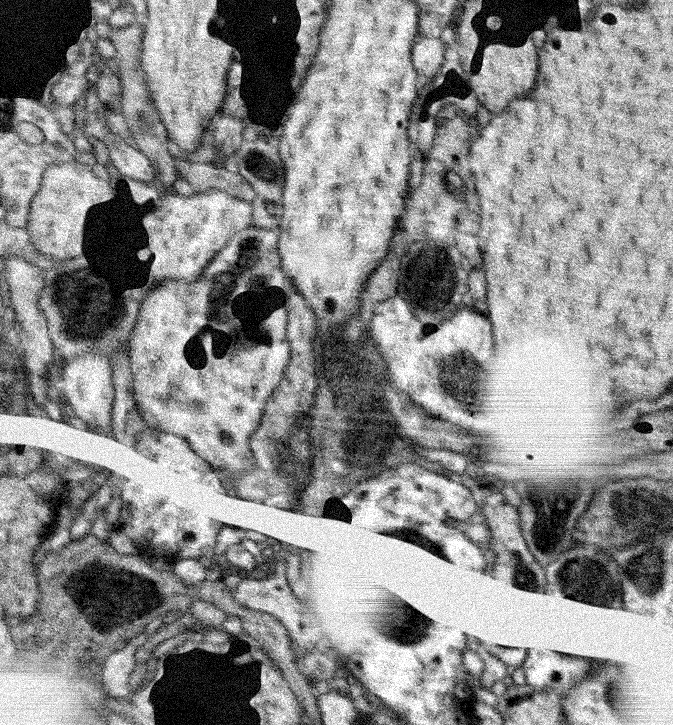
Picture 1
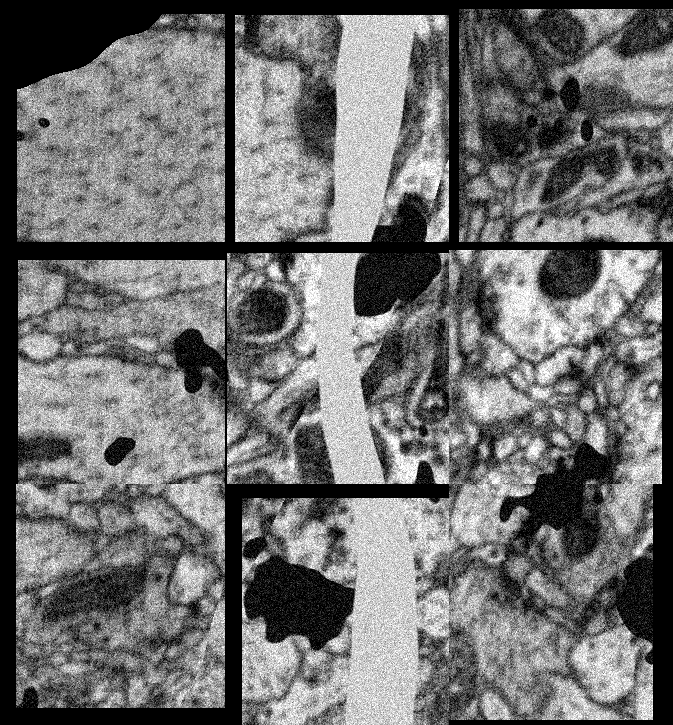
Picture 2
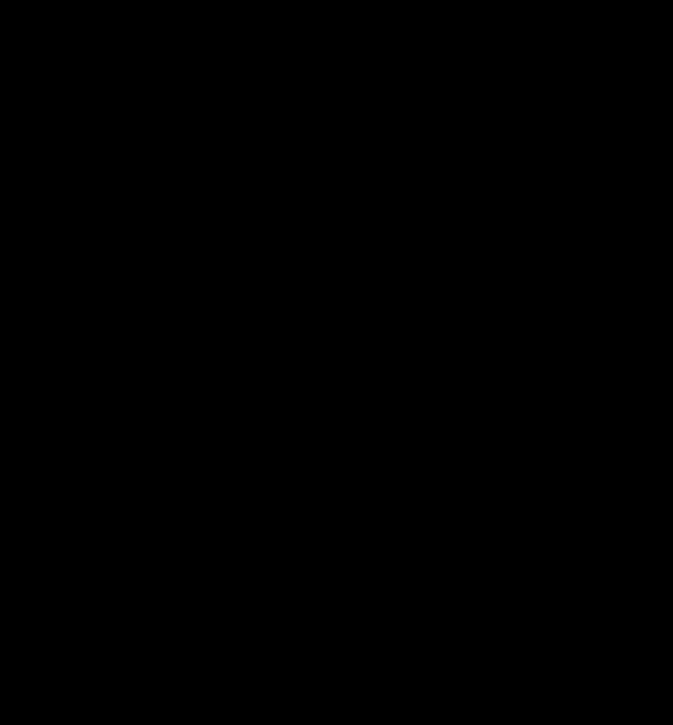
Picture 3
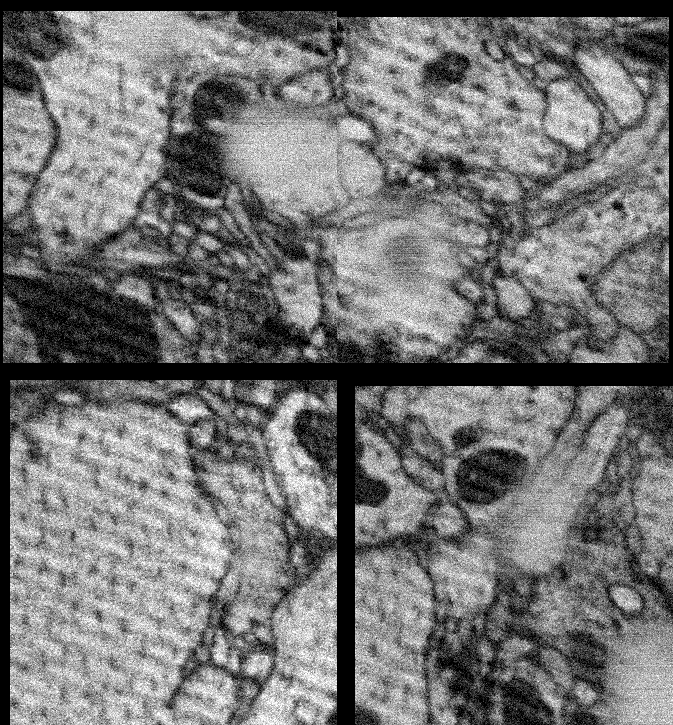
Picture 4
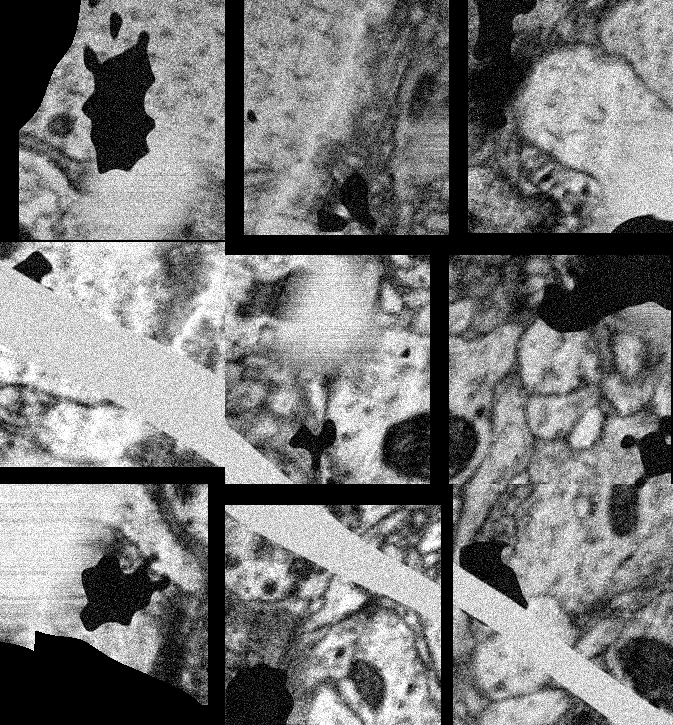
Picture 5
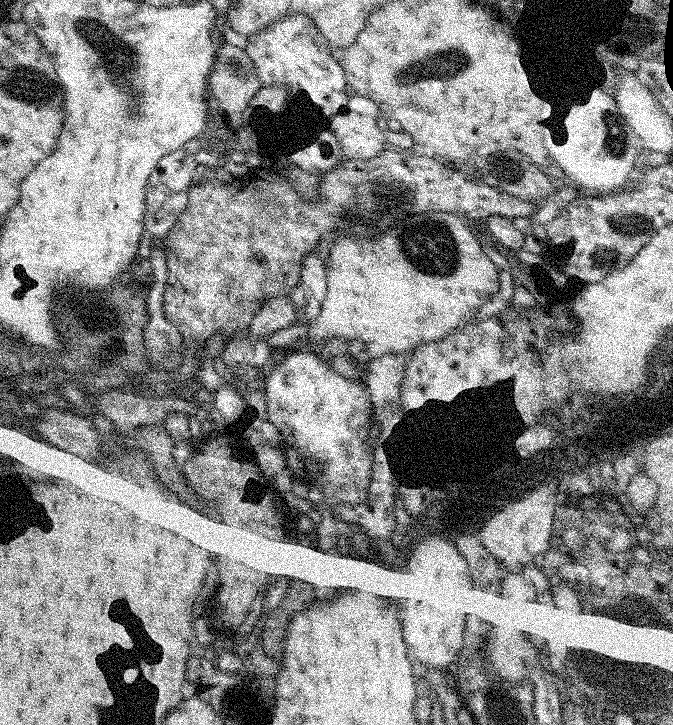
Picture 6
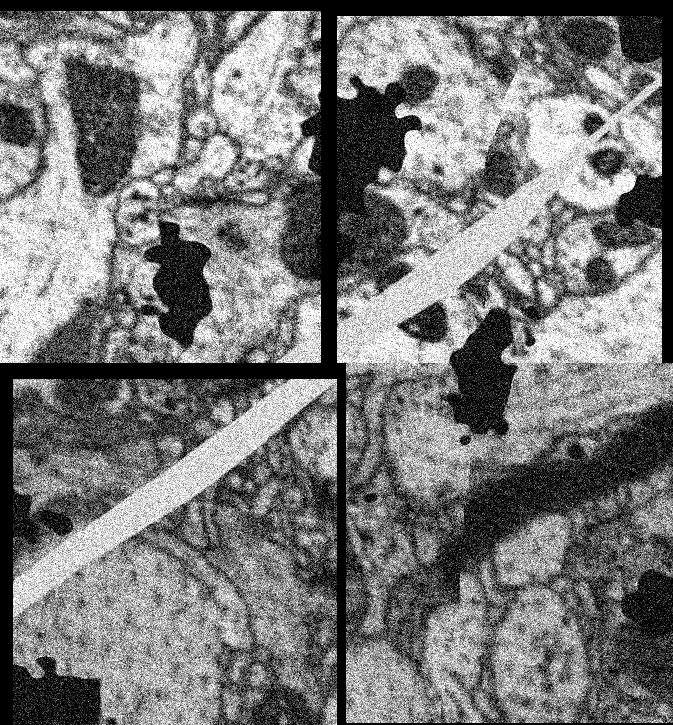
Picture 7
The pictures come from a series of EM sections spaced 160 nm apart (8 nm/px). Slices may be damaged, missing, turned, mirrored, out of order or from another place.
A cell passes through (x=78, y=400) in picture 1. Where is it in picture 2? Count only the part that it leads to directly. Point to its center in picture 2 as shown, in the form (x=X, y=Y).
(x=443, y=612)

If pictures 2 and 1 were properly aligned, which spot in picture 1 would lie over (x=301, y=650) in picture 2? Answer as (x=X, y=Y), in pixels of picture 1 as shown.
(x=64, y=265)

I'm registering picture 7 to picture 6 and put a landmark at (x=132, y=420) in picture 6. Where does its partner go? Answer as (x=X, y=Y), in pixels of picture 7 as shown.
(x=129, y=445)

